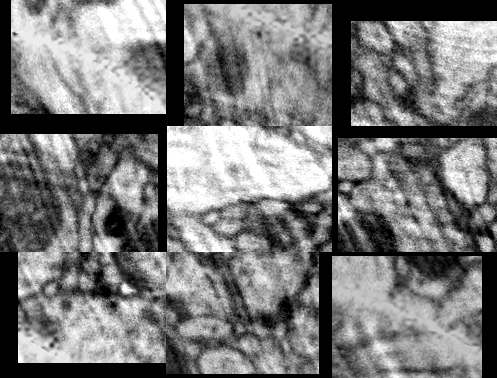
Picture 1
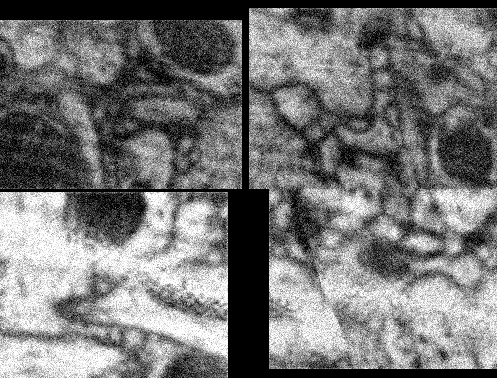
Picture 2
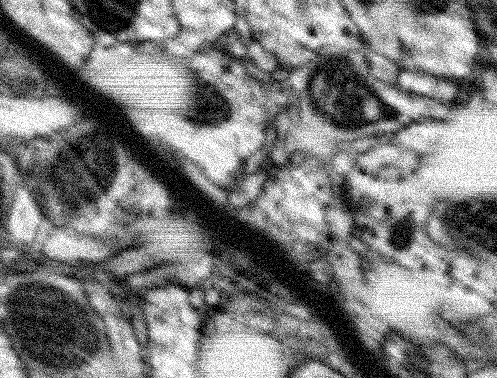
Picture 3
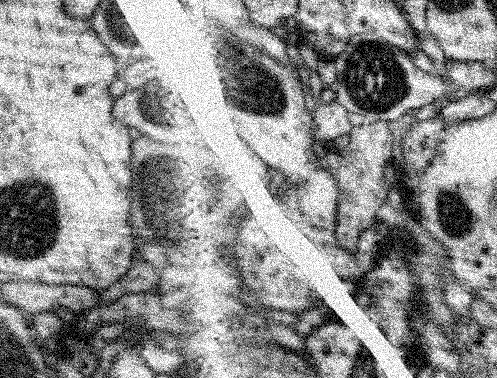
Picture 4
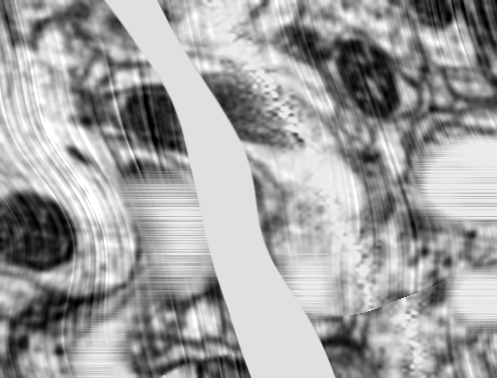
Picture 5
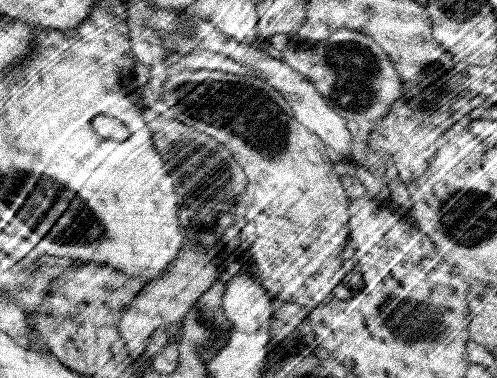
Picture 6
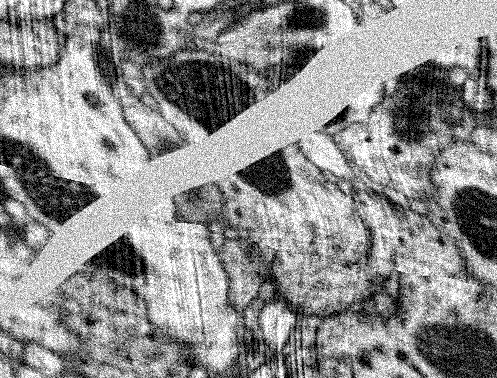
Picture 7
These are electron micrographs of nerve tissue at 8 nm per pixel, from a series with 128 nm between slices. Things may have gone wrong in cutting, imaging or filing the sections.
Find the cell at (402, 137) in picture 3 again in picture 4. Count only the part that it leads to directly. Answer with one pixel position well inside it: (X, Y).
(473, 106)

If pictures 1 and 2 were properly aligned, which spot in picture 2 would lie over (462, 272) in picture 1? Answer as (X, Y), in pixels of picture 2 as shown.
(125, 236)

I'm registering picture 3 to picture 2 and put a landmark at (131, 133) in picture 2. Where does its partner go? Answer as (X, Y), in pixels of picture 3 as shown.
(145, 278)

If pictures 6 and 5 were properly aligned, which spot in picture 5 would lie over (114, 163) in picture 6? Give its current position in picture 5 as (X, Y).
(95, 193)

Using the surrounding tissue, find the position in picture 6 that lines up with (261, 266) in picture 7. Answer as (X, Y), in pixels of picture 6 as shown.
(230, 241)

